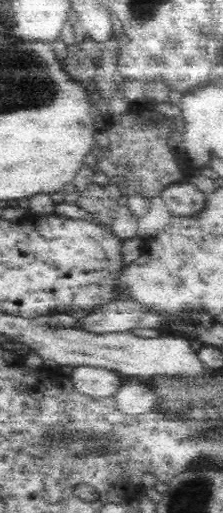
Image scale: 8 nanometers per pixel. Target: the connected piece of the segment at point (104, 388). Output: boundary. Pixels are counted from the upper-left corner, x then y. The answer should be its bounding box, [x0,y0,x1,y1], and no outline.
[69,366,128,396]

